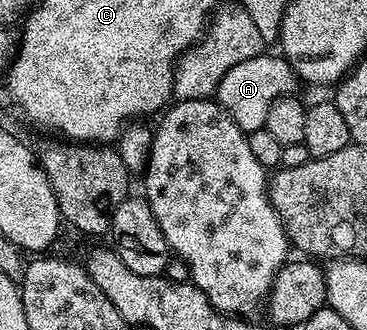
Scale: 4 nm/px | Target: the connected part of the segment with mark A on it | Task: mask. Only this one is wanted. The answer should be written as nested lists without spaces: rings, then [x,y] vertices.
[[[265,52],[258,57],[240,62],[221,78],[215,91],[217,103],[235,120],[235,124],[246,134],[264,127],[267,111],[278,97],[293,95],[300,84],[299,77],[283,55]]]

